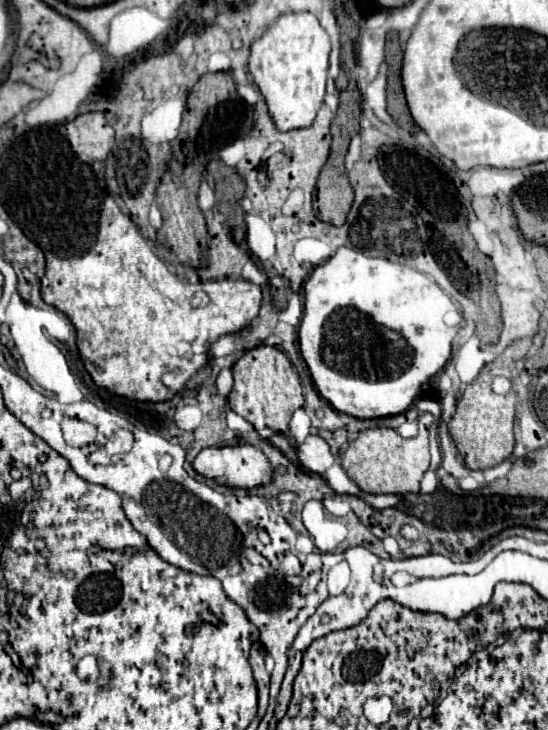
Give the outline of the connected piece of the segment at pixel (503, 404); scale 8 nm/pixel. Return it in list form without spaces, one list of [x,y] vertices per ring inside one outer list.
[[[479,376],[473,384],[465,388],[461,400],[457,402],[457,412],[451,418],[449,432],[469,468],[491,468],[511,456],[515,446],[513,438],[515,404],[517,404],[517,394],[515,392],[509,392],[505,396],[495,394],[491,390],[491,378]]]

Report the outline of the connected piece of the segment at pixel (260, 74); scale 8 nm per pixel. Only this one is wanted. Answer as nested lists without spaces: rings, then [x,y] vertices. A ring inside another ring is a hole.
[[[311,12],[283,14],[259,40],[251,44],[249,72],[269,106],[277,130],[287,132],[311,126],[325,96],[329,52],[329,36]]]

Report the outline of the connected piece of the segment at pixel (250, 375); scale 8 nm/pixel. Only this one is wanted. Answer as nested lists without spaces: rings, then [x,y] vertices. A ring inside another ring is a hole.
[[[257,346],[249,350],[245,356],[241,356],[233,366],[235,386],[229,394],[229,406],[239,416],[243,416],[247,422],[255,426],[255,430],[271,428],[273,432],[285,434],[289,430],[291,414],[303,406],[303,392],[297,372],[293,370],[293,364],[289,358],[271,346]]]

